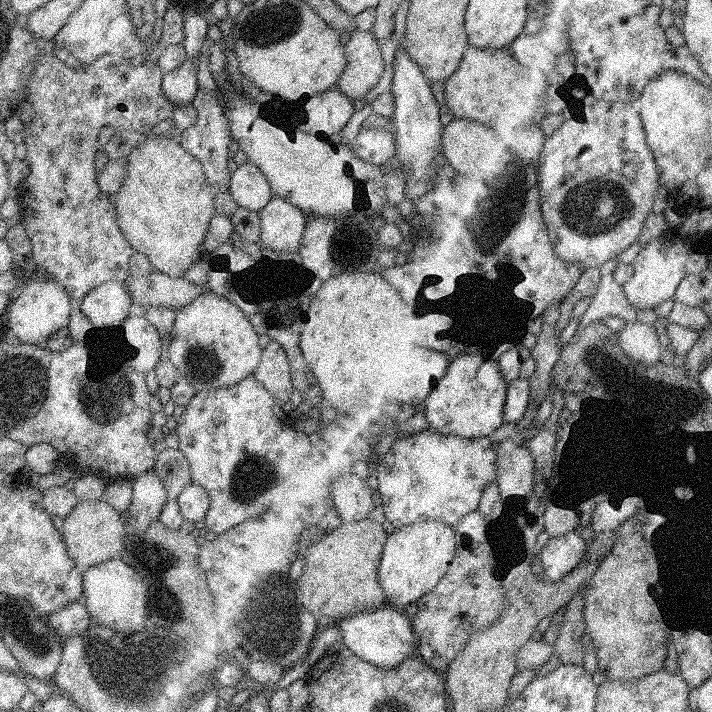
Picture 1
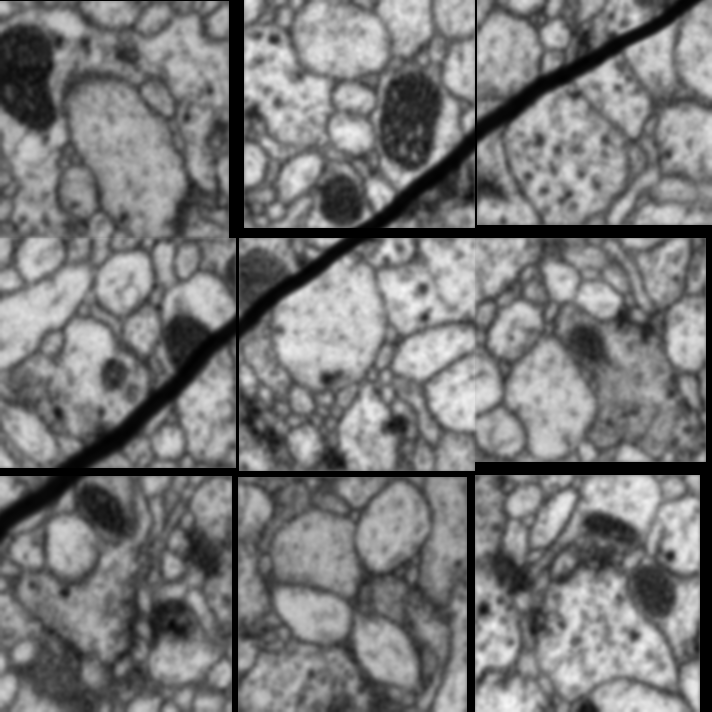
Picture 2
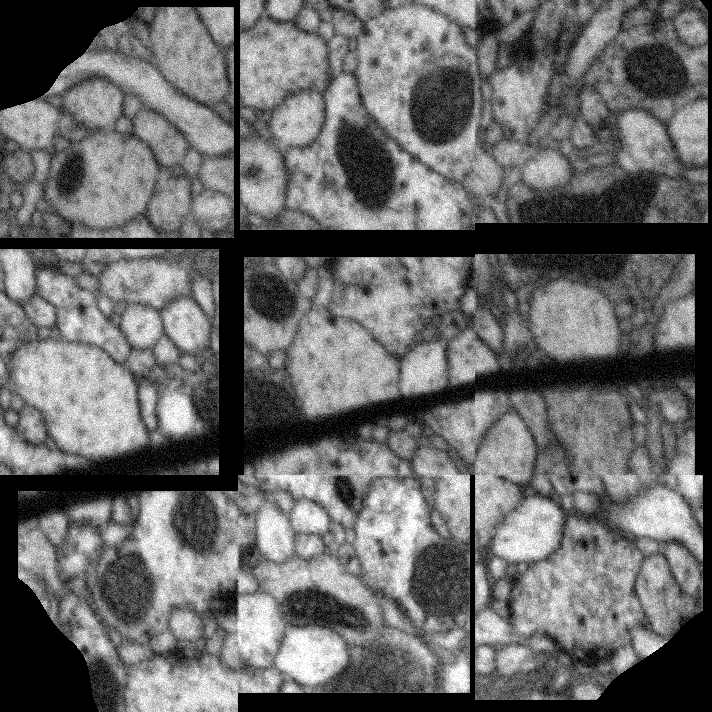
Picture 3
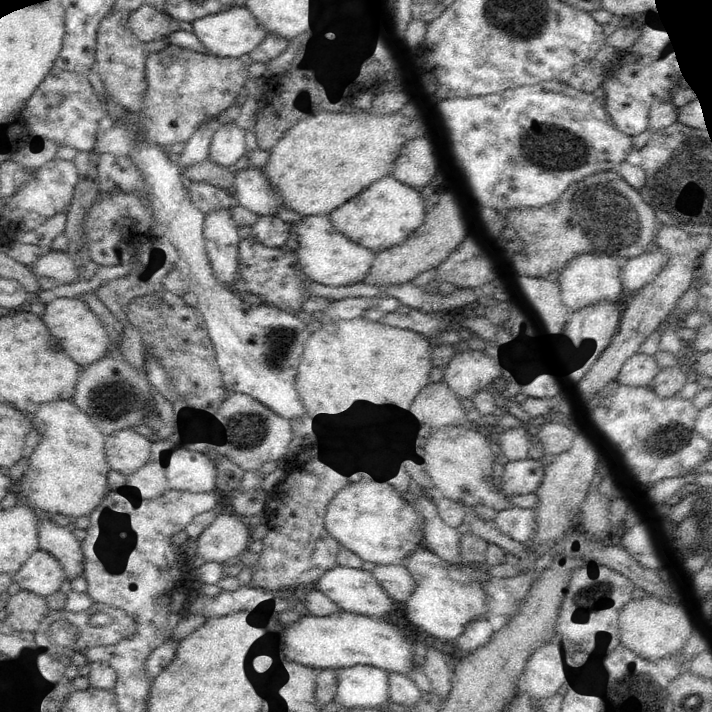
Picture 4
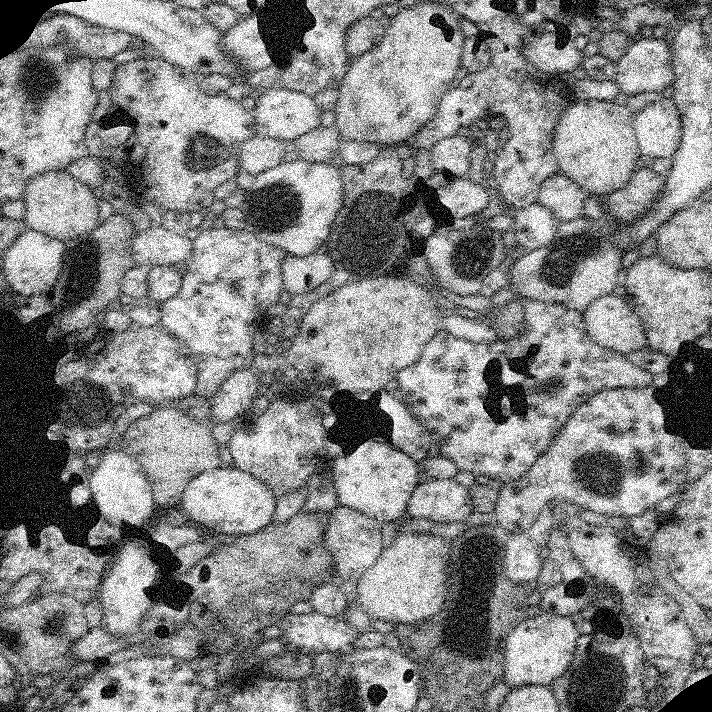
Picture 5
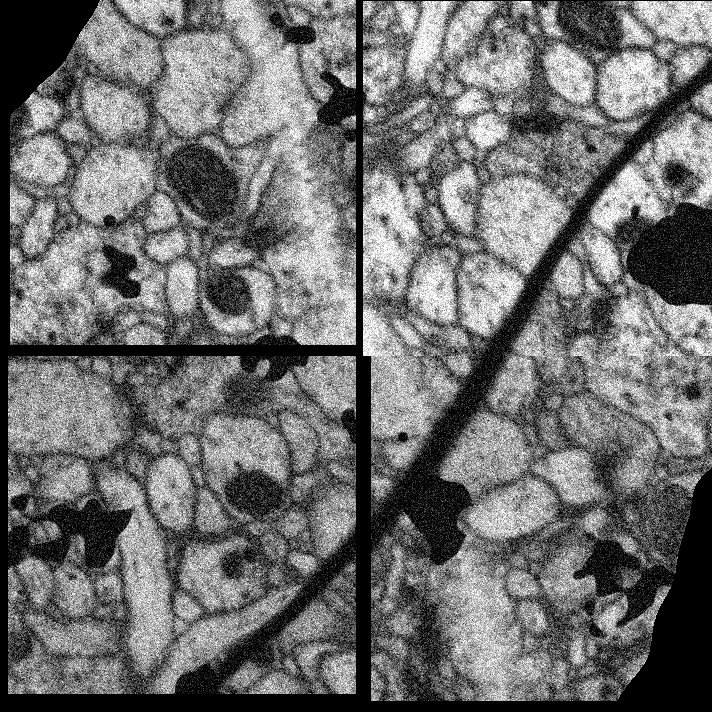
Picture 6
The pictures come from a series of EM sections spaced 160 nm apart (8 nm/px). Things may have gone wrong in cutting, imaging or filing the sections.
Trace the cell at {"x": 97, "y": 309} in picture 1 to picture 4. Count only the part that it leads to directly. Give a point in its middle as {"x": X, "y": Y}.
{"x": 354, "y": 589}

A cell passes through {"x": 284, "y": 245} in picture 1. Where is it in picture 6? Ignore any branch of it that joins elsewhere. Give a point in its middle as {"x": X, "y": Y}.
{"x": 182, "y": 287}

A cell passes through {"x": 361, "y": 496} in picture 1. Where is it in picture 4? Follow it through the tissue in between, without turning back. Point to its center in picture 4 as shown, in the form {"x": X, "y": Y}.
{"x": 468, "y": 373}

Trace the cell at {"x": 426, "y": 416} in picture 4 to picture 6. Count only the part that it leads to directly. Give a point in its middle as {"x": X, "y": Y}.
{"x": 403, "y": 457}

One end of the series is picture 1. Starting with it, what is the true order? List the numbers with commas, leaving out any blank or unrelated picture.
1, 3, 5, 2, 6, 4

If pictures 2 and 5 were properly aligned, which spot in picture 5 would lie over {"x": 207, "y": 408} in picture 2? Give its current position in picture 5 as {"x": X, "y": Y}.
{"x": 217, "y": 287}

